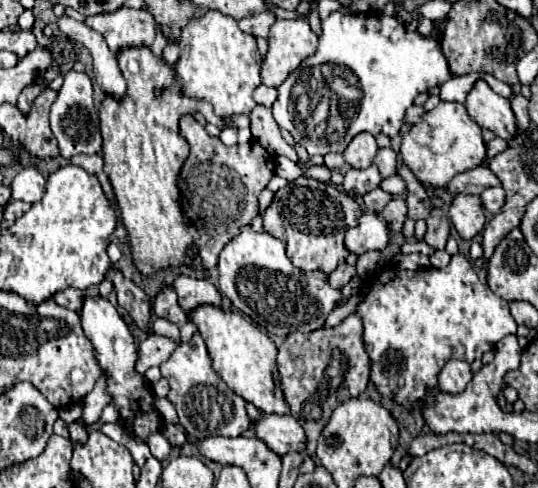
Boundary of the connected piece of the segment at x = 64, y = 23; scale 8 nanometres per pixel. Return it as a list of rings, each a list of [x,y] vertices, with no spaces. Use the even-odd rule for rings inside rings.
[[[68,16],[58,18],[58,26],[66,36],[80,40],[90,50],[90,54],[94,58],[94,74],[98,78],[100,88],[110,96],[122,98],[126,92],[126,82],[122,78],[122,72],[116,64],[114,54],[108,50],[106,40],[92,28],[84,26],[82,22],[68,18]]]

